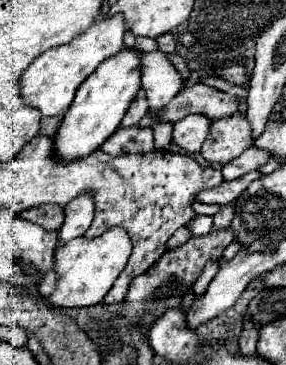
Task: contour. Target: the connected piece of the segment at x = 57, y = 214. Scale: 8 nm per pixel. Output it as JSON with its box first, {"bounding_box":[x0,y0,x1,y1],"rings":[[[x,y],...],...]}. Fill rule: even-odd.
{"bounding_box":[23,205,63,231],"rings":[[[47,205],[47,207],[41,207],[41,209],[37,207],[33,211],[27,211],[23,217],[29,217],[33,223],[41,225],[47,231],[57,231],[63,223],[63,209]]]}

